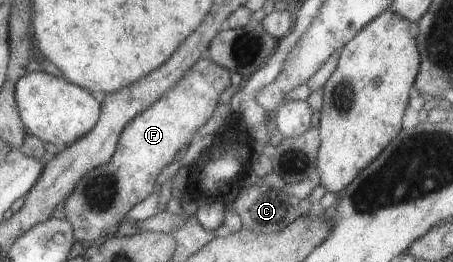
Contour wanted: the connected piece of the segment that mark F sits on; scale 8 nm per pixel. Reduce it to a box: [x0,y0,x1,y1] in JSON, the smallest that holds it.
[63,56,229,244]

